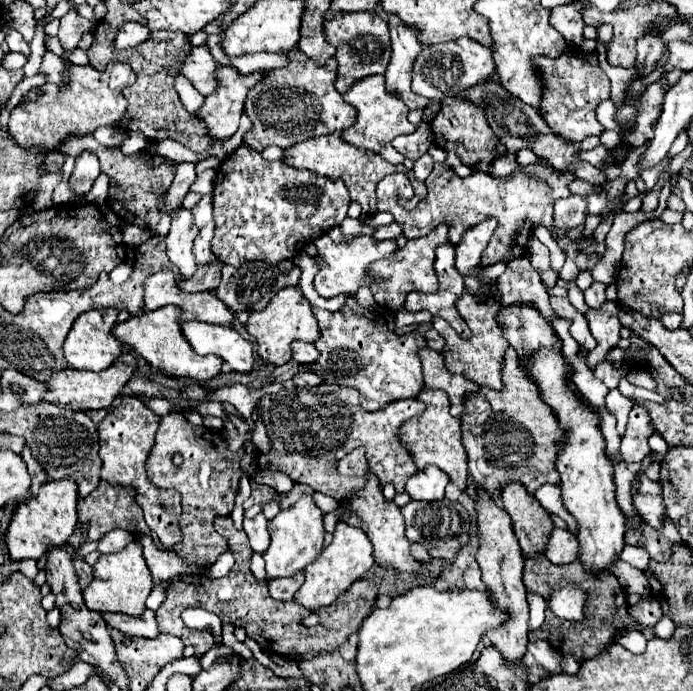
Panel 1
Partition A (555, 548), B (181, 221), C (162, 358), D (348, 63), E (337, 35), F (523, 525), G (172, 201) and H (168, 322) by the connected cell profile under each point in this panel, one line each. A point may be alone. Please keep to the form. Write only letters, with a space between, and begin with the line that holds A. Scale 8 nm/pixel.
A
B
C H
D E
F
G

